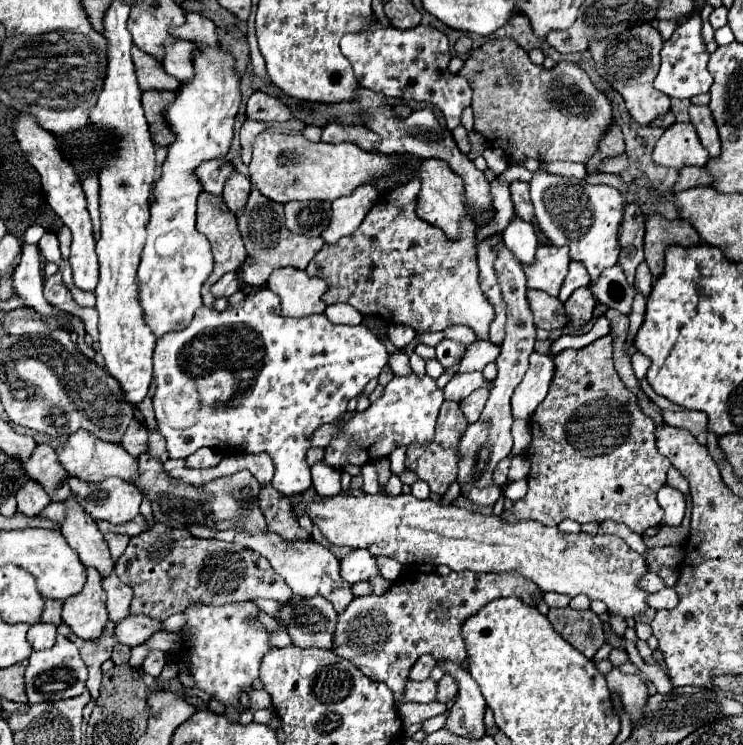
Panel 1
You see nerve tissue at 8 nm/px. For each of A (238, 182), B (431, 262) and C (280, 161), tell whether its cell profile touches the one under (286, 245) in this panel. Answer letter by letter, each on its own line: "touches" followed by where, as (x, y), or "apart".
A: touches (246, 202)
B: touches (314, 256)
C: touches (266, 196)

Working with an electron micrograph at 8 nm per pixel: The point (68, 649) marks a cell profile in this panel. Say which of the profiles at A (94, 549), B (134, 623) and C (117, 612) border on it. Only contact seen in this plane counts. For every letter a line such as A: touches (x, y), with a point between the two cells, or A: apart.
A: apart
B: apart
C: apart

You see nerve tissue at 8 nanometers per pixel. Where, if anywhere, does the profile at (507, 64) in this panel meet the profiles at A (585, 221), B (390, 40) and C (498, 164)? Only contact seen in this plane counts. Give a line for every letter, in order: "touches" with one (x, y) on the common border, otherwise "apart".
A: touches (531, 158)
B: touches (469, 86)
C: touches (503, 152)

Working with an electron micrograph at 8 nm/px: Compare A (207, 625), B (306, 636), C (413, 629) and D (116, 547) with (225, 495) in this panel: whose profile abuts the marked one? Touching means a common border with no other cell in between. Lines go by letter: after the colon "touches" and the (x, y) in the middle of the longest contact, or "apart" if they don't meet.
A: apart
B: touches (317, 595)
C: touches (347, 605)
D: apart

